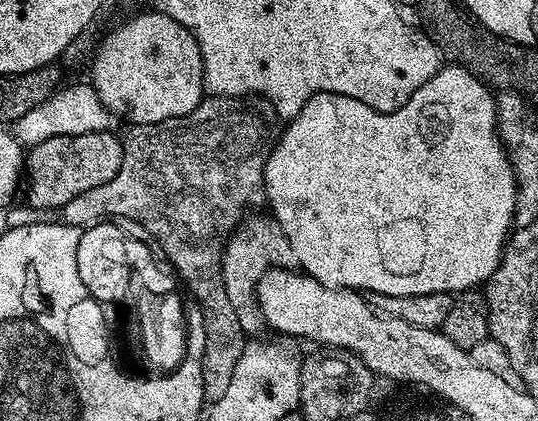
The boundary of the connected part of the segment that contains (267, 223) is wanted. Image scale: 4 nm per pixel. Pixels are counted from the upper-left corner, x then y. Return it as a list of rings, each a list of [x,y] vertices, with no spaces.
[[[250,213],[246,218],[239,223],[235,229],[234,234],[226,241],[226,248],[222,250],[222,276],[224,277],[224,293],[228,293],[228,302],[232,305],[232,309],[236,309],[236,318],[240,321],[240,329],[246,332],[247,336],[254,337],[261,327],[264,327],[264,320],[262,318],[262,310],[258,307],[258,283],[266,275],[266,272],[272,267],[285,267],[287,269],[293,268],[296,264],[296,253],[292,253],[292,245],[288,245],[288,237],[284,237],[284,229],[280,229],[280,225],[269,214],[263,213]]]

